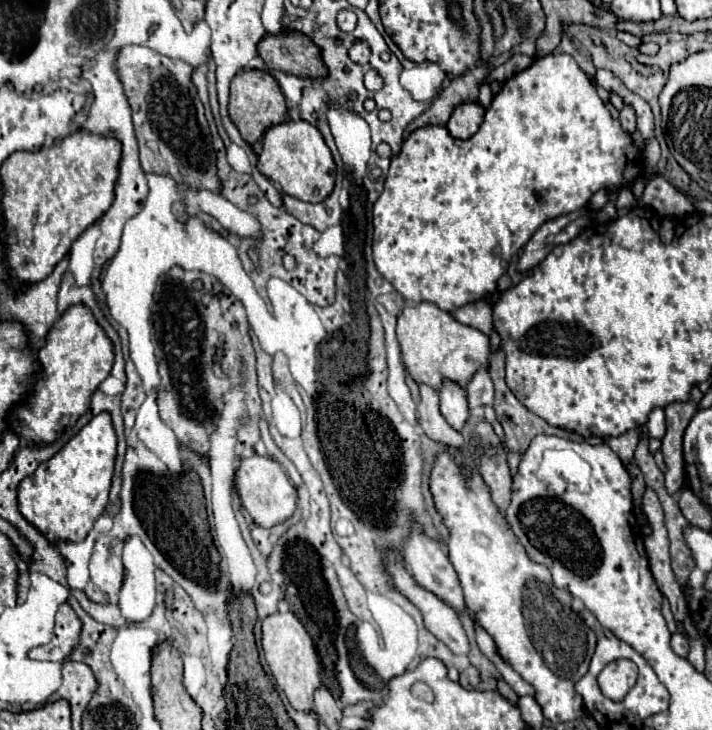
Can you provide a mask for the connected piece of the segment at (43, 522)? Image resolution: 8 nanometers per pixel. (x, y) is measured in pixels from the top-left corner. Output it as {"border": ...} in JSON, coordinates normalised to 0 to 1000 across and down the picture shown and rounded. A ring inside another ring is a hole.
{"border":[[[140,564],[104,600],[98,600],[81,622],[59,633],[48,649],[28,660],[25,693],[31,707],[73,742],[115,742],[152,690],[160,630],[163,592],[157,573],[152,564]]]}

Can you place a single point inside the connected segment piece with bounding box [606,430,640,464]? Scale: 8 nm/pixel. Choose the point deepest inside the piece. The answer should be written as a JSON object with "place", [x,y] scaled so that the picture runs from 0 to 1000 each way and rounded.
{"place":[876,611]}

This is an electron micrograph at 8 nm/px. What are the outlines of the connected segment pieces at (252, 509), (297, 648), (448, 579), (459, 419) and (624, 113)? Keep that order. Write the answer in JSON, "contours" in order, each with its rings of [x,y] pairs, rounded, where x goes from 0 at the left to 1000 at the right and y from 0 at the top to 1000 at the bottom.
{"contours":[[[[351,625],[351,627],[337,630],[337,638],[331,644],[331,671],[334,671],[340,693],[348,699],[354,712],[368,723],[382,723],[388,718],[396,718],[416,699],[419,674],[407,663],[396,638],[382,627]]],[[[390,838],[371,849],[368,855],[368,885],[374,896],[374,907],[388,929],[393,945],[399,945],[404,962],[421,975],[438,975],[441,948],[452,940],[449,932],[449,907],[441,890],[441,882],[421,855],[421,849],[410,838]]],[[[581,721],[581,729],[579,734],[570,740],[570,748],[567,748],[567,764],[570,764],[570,773],[573,773],[573,781],[579,786],[579,792],[584,795],[587,803],[596,803],[596,808],[612,814],[618,822],[629,825],[629,830],[635,830],[640,836],[640,841],[649,841],[654,836],[654,825],[652,825],[652,814],[649,814],[649,805],[646,805],[646,797],[643,797],[643,786],[629,764],[629,759],[624,756],[621,748],[615,748],[610,740],[598,737],[587,721]]],[[[624,521],[618,534],[618,564],[621,570],[629,575],[629,581],[649,592],[652,589],[652,581],[657,575],[657,548],[654,548],[654,532],[635,523],[635,521]]],[[[876,142],[876,148],[871,151],[871,170],[879,181],[890,181],[893,178],[893,156],[888,151],[888,145]]]]}

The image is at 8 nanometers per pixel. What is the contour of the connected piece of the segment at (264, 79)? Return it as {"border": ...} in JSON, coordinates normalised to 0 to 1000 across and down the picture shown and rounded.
{"border":[[[351,96],[351,99],[337,99],[331,101],[331,107],[326,110],[323,118],[323,142],[320,142],[320,153],[326,167],[331,170],[337,186],[348,195],[348,197],[360,197],[368,192],[371,181],[379,173],[396,170],[404,164],[404,145],[402,145],[402,134],[390,118],[390,112],[385,110],[382,101],[368,99],[368,96]]]}

